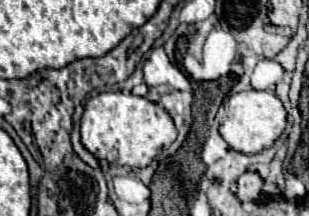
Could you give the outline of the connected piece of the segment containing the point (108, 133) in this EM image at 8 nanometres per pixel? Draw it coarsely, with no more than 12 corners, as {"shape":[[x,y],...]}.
{"shape":[[129,91],[85,103],[81,143],[147,167],[177,139],[171,115]]}

